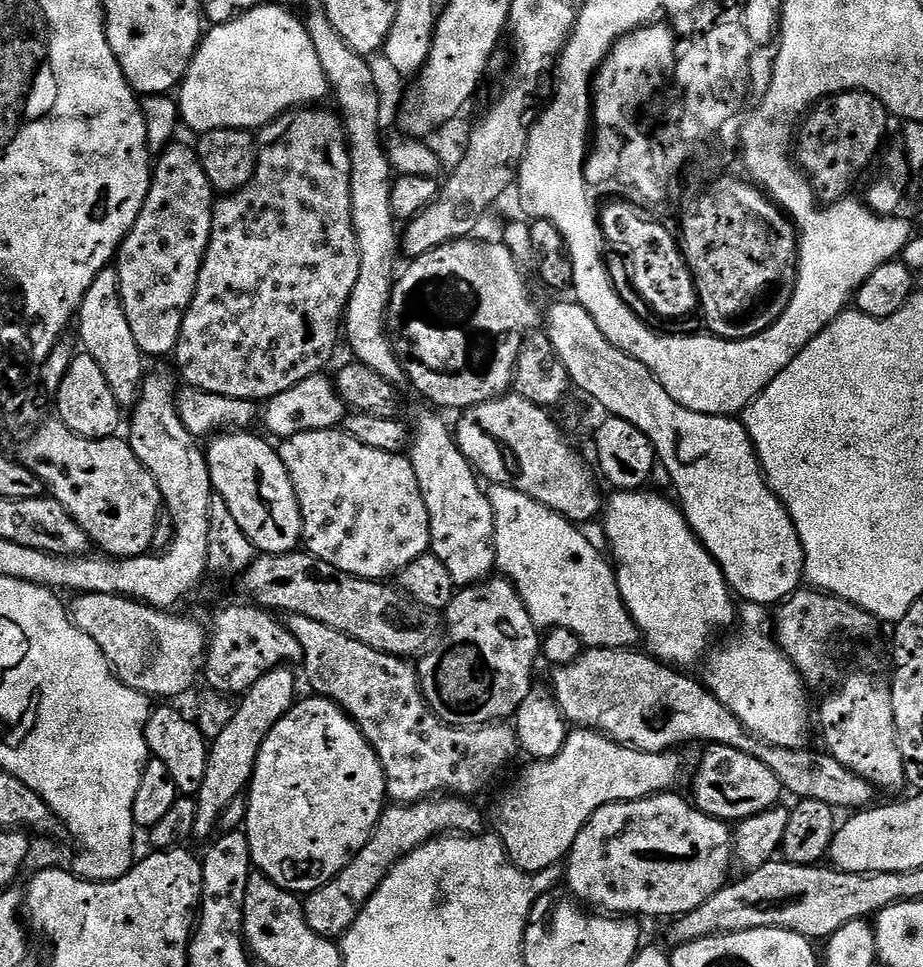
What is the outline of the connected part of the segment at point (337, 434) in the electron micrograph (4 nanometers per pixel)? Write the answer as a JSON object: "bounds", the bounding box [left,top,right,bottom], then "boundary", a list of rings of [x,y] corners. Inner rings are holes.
{"bounds":[278,429,432,582],"boundary":[[[330,429],[281,439],[278,451],[294,482],[304,519],[302,544],[311,556],[330,562],[330,566],[351,576],[384,582],[403,572],[404,568],[429,551],[432,542],[430,518],[426,514],[426,502],[418,486],[414,466],[407,455],[373,450],[371,446],[362,446],[358,438],[343,430]]]}

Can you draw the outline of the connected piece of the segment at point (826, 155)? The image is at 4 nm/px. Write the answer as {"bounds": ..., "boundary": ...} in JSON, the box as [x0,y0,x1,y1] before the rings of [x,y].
{"bounds":[794,90,888,205],"boundary":[[[869,90],[830,95],[803,117],[802,131],[794,144],[794,156],[811,181],[818,201],[830,205],[851,193],[848,191],[879,154],[888,136],[888,120],[888,108]]]}

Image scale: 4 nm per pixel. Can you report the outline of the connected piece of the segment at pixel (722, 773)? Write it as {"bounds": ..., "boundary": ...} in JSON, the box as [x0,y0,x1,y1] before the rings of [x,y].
{"bounds":[691,744,781,822],"boundary":[[[709,744],[703,750],[705,751],[704,757],[701,758],[700,765],[696,768],[696,777],[692,780],[693,797],[691,796],[691,799],[696,807],[705,812],[707,816],[713,816],[715,820],[725,822],[739,822],[751,816],[762,814],[781,803],[780,779],[774,774],[774,770],[770,770],[770,766],[766,766],[762,762],[758,762],[758,758],[754,758],[742,750],[734,750],[730,746]]]}

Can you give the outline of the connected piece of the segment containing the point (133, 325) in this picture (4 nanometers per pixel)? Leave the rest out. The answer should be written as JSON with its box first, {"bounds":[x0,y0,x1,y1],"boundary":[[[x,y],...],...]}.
{"bounds":[116,144,215,358],"boundary":[[[178,144],[169,145],[159,155],[146,202],[116,259],[126,318],[135,342],[148,358],[175,351],[212,233],[215,191],[195,149]]]}

